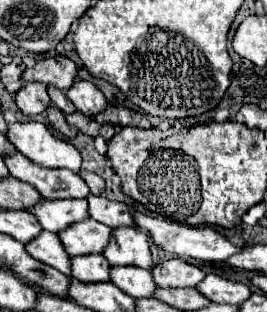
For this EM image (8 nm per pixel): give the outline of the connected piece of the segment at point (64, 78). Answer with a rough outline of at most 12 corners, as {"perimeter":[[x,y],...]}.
{"perimeter":[[57,54],[23,72],[25,82],[71,88],[75,62]]}

